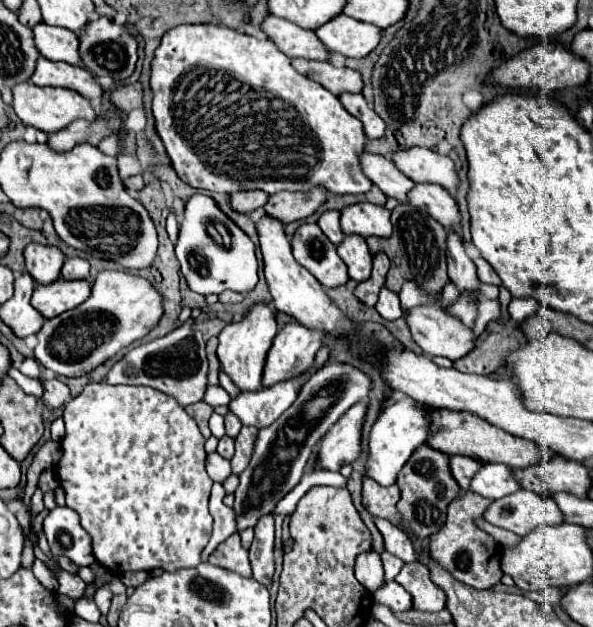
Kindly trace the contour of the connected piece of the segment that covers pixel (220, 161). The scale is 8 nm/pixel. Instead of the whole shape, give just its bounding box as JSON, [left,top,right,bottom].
[151,25,373,195]

